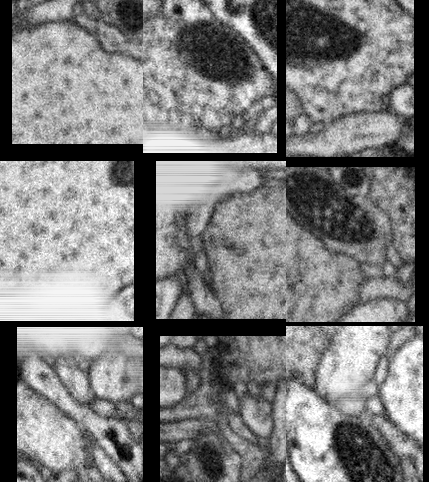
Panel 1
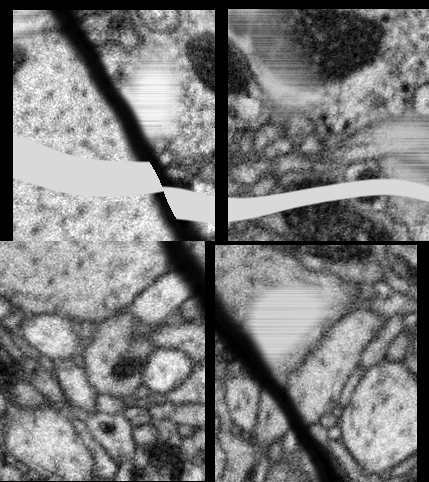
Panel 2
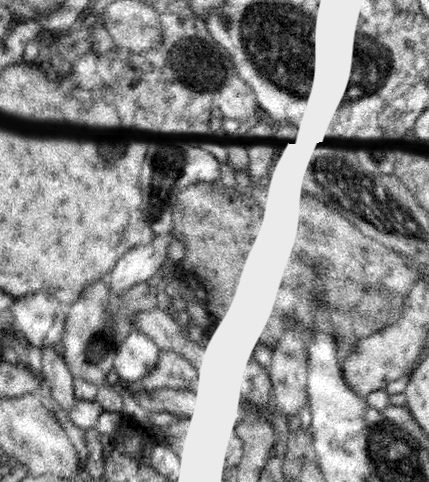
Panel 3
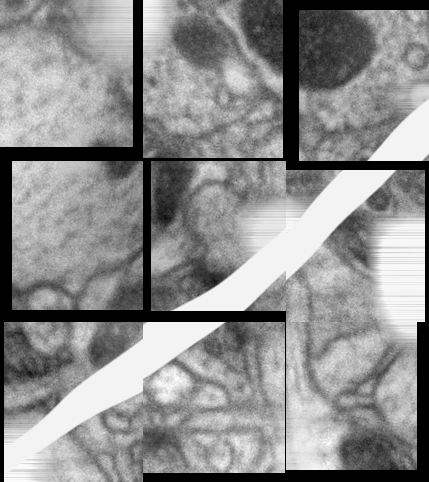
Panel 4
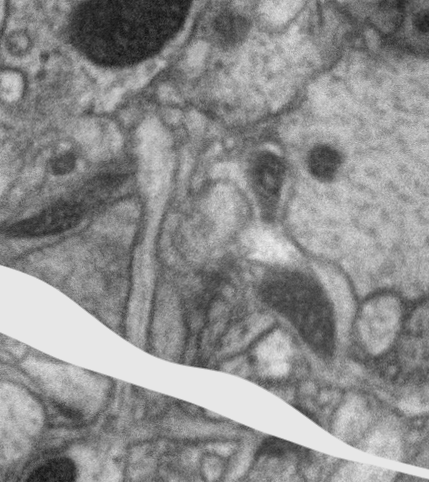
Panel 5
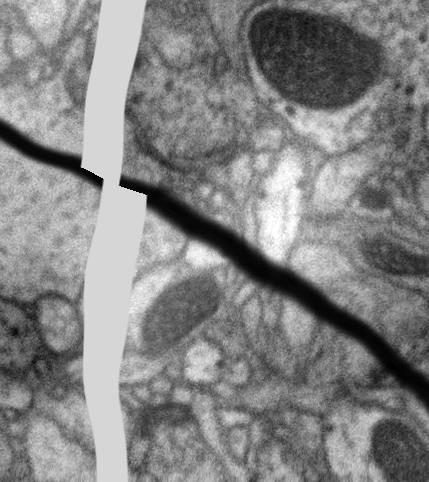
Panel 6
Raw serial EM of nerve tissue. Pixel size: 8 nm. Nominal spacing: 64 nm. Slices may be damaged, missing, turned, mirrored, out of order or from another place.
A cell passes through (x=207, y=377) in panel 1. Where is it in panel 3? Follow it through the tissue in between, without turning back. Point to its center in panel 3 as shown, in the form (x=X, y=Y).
(x=172, y=371)

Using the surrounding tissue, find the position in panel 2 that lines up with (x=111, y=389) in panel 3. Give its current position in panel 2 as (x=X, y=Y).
(x=143, y=403)

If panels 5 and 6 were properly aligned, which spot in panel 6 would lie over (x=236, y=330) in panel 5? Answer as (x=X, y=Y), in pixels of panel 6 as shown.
(x=235, y=334)

